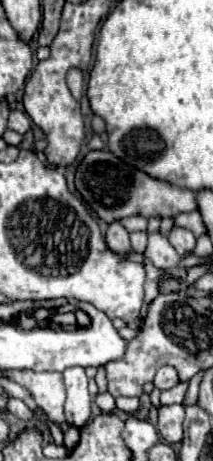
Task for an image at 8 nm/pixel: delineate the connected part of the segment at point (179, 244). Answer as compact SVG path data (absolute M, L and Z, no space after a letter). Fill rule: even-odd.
M172 227L170 235L168 235L168 241L172 243L172 247L174 247L180 255L190 253L190 251L194 249L194 245L196 245L196 237L194 237L188 229L184 229L184 227Z

